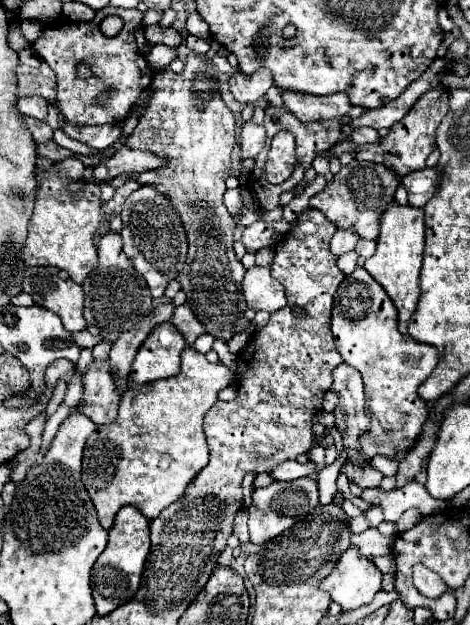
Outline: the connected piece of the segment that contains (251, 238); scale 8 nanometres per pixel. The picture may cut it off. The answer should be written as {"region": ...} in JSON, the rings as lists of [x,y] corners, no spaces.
{"region":[[[258,220],[252,226],[244,228],[242,232],[242,242],[248,252],[258,252],[260,248],[270,246],[270,238],[274,234],[274,224],[266,220]]]}

